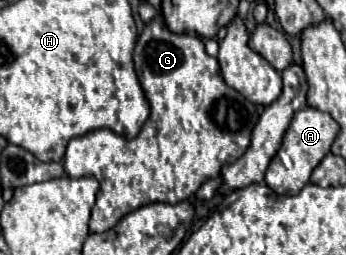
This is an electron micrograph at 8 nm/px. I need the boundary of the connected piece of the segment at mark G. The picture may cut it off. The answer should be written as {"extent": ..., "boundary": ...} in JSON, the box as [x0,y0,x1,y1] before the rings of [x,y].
{"extent":[63,16,259,232],"boundary":[[[163,16],[151,20],[145,26],[143,34],[137,40],[133,60],[135,60],[139,82],[145,90],[147,100],[151,102],[151,116],[143,124],[141,132],[129,140],[107,128],[93,130],[85,136],[73,138],[67,146],[65,160],[63,160],[65,172],[71,178],[95,176],[101,184],[97,202],[91,212],[91,224],[89,224],[91,232],[111,230],[125,214],[141,206],[153,202],[179,204],[191,198],[203,182],[219,176],[221,166],[235,162],[249,148],[251,132],[259,118],[257,106],[225,84],[225,80],[221,78],[217,58],[205,52],[203,42],[197,36],[173,34],[165,26]]]}

